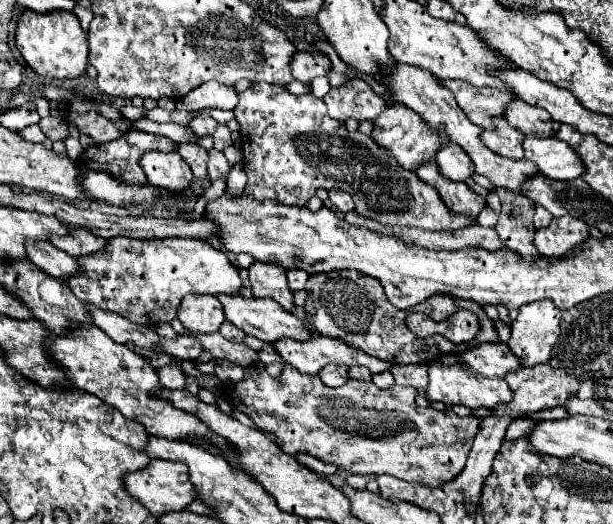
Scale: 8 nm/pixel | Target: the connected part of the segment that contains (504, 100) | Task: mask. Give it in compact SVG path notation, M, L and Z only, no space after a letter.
M444 81L444 85L454 93L458 107L464 115L482 129L490 129L494 117L504 117L508 105L512 103L512 93L496 87L474 87L464 81Z

